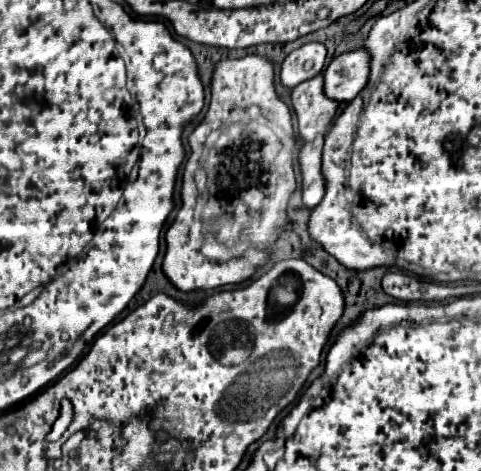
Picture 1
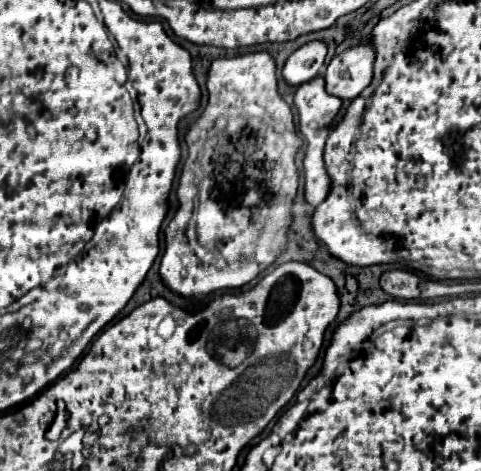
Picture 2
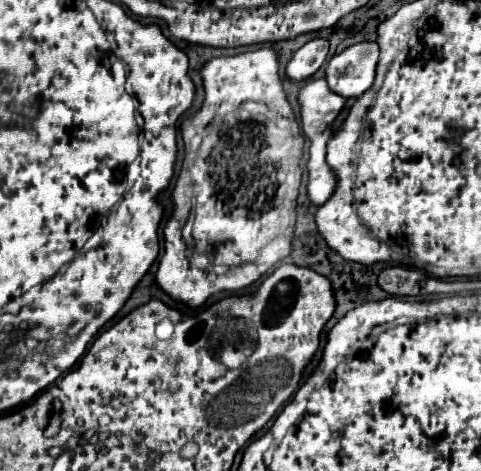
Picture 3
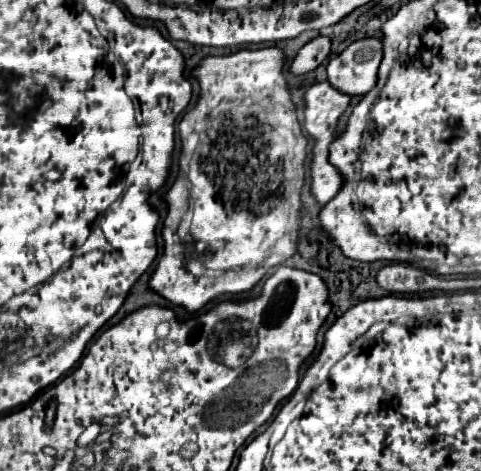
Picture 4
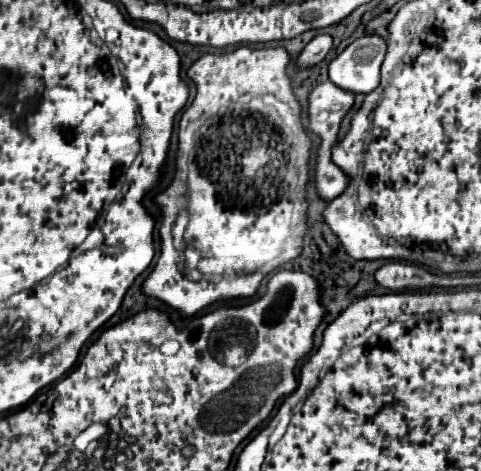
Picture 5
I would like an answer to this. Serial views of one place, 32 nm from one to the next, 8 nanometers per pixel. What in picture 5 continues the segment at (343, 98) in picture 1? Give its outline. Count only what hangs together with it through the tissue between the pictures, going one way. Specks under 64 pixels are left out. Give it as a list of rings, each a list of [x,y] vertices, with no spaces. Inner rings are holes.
[[[362,36],[330,62],[330,80],[354,94],[368,94],[380,84],[380,66],[384,56],[384,38]]]

